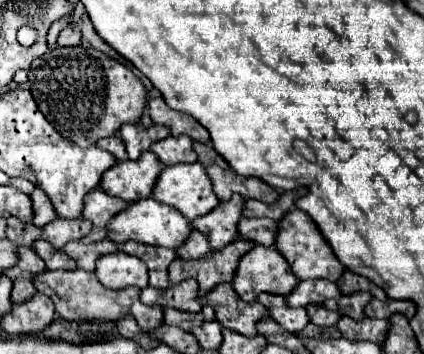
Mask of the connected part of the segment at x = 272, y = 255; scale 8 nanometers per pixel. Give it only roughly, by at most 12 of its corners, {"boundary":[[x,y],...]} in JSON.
{"boundary":[[257,245],[241,257],[233,289],[289,295],[297,285],[275,249]]}

